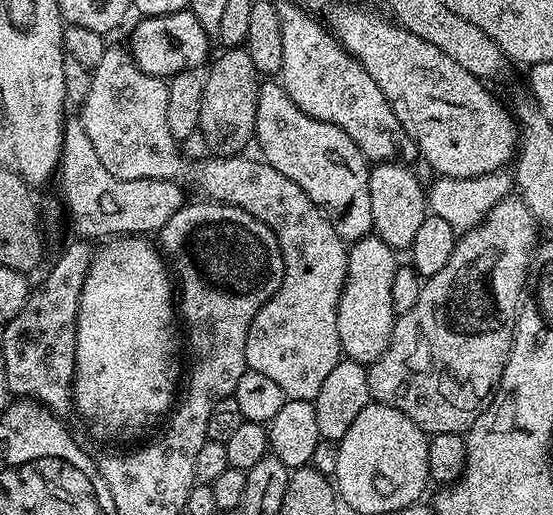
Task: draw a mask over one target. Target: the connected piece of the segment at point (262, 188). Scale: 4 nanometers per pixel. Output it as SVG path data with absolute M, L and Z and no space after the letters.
M109 45L105 49L105 57L92 70L89 97L81 104L78 122L83 124L85 133L89 133L89 141L93 141L93 149L97 157L101 157L101 165L113 173L113 177L122 179L168 179L188 188L199 187L200 196L216 203L227 203L237 209L245 209L257 221L269 225L269 229L277 237L277 245L283 258L284 277L277 293L253 317L253 325L249 325L249 337L245 341L245 357L250 370L270 377L287 394L288 399L310 399L312 401L321 393L321 384L328 379L329 373L337 369L343 350L337 337L337 305L345 285L347 276L348 244L339 236L337 229L323 214L323 211L307 194L285 173L277 173L258 158L246 159L246 154L208 157L206 159L187 159L180 150L180 144L169 133L169 121L165 121L167 108L168 84L155 75L145 73L135 63L126 46Z

